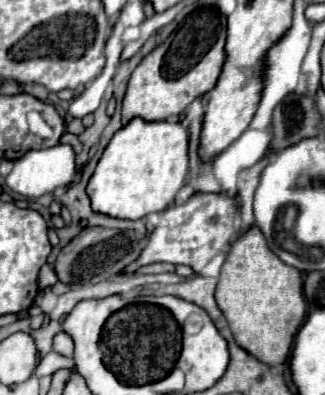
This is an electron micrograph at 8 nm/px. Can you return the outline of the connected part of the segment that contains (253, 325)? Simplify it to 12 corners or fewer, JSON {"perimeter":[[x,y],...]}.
{"perimeter":[[254,225],[216,301],[236,343],[276,367],[306,315],[300,271]]}

